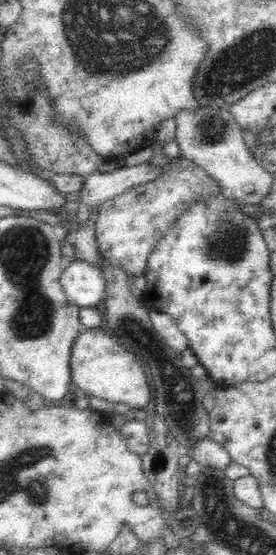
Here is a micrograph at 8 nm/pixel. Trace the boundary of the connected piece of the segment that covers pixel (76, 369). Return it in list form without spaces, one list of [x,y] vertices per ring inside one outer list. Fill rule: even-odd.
[[[92,328],[82,330],[70,348],[70,379],[76,388],[84,390],[96,399],[104,399],[109,406],[116,403],[130,405],[133,409],[144,409],[150,400],[150,386],[140,362],[136,362],[133,352],[124,352],[124,347],[112,335],[102,334],[106,329]]]

